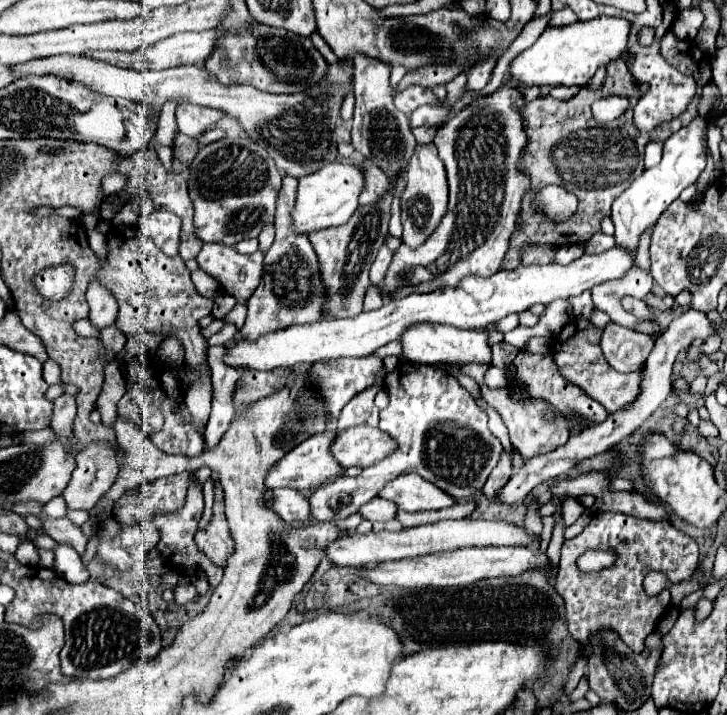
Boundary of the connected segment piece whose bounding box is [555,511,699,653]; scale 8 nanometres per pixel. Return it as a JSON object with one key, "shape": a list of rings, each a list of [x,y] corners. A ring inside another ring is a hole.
{"shape":[[[595,513],[591,523],[573,539],[565,539],[561,551],[561,563],[557,569],[555,589],[563,597],[567,607],[567,625],[569,633],[591,651],[591,637],[599,631],[611,629],[623,639],[635,653],[643,651],[645,637],[657,627],[657,619],[665,613],[671,593],[669,589],[661,591],[655,597],[649,597],[643,589],[643,579],[649,571],[661,571],[669,577],[671,583],[681,583],[693,577],[699,563],[697,543],[675,529],[669,521],[637,519],[625,513]],[[587,549],[615,549],[619,559],[613,567],[599,573],[581,573],[575,567],[575,559]]]}

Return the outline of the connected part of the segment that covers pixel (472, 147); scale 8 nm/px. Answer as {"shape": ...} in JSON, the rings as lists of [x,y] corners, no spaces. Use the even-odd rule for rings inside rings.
{"shape":[[[501,83],[501,87],[495,93],[475,97],[463,111],[459,111],[445,125],[439,127],[433,143],[447,169],[447,181],[449,181],[447,213],[437,225],[437,231],[433,231],[433,235],[421,247],[413,249],[401,243],[399,249],[393,253],[393,261],[387,269],[385,281],[377,285],[385,299],[403,299],[411,293],[429,293],[441,287],[455,287],[465,275],[489,277],[501,269],[501,263],[505,261],[509,249],[509,239],[517,231],[521,215],[521,199],[531,189],[529,175],[525,175],[525,171],[519,169],[521,155],[527,143],[521,119],[523,109],[525,109],[523,87],[505,87],[505,83]],[[417,267],[427,269],[431,273],[431,279],[419,281],[415,277]]]}

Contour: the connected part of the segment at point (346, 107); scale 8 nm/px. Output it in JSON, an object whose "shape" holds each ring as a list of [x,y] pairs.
{"shape":[[[353,90],[349,91],[349,95],[345,95],[345,101],[343,101],[343,107],[341,107],[341,119],[343,121],[349,121],[351,115],[354,113],[355,97]]]}

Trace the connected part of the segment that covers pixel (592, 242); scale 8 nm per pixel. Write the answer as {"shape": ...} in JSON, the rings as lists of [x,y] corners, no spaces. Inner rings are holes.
{"shape":[[[593,235],[587,241],[587,253],[603,253],[607,249],[611,249],[615,245],[615,237],[613,235]]]}

